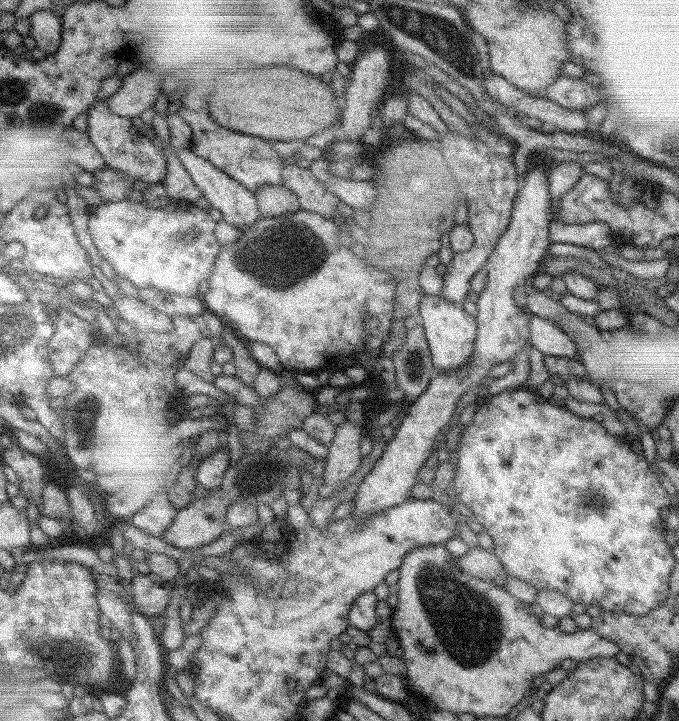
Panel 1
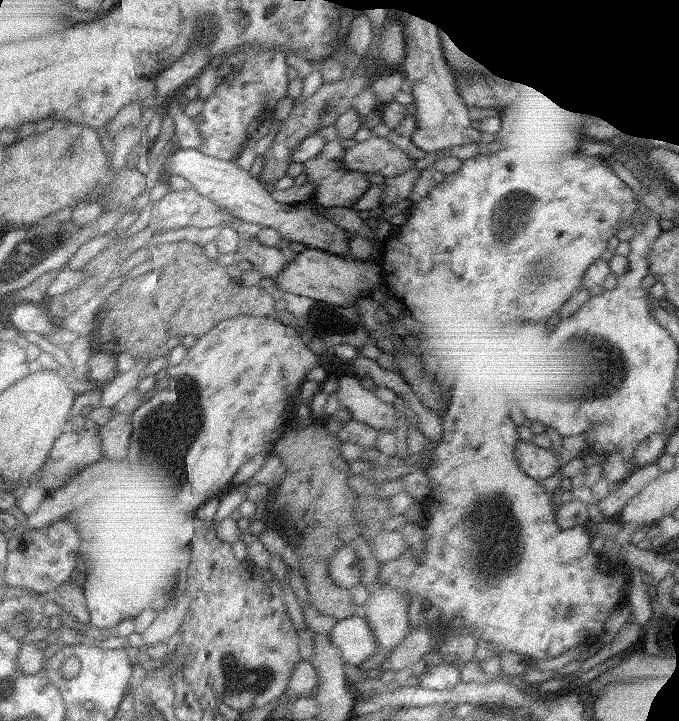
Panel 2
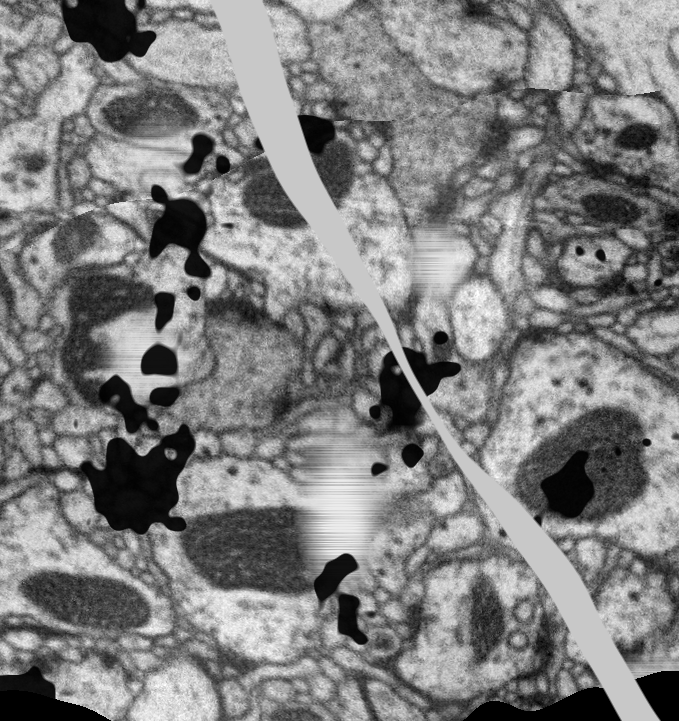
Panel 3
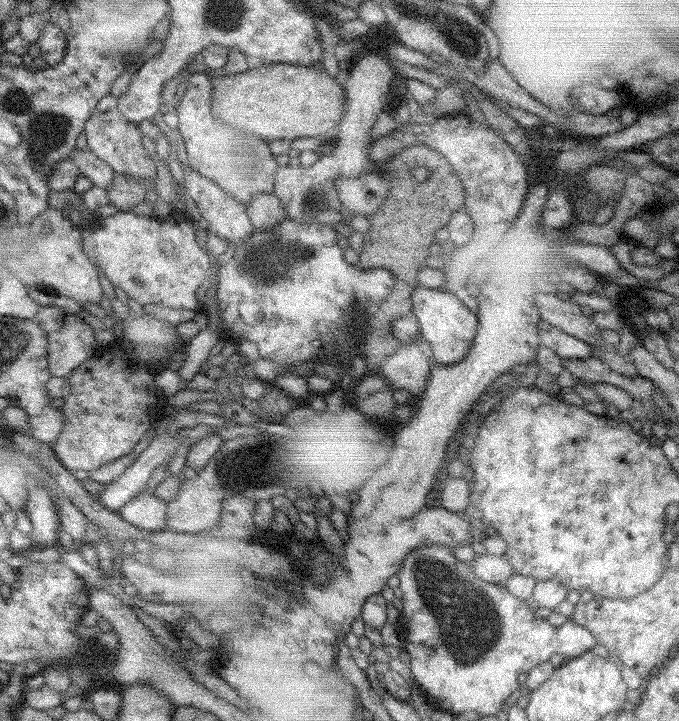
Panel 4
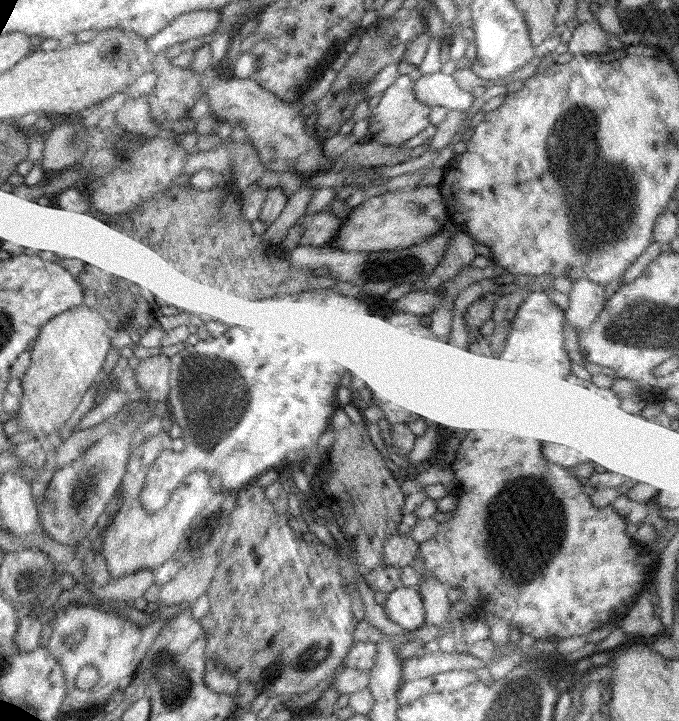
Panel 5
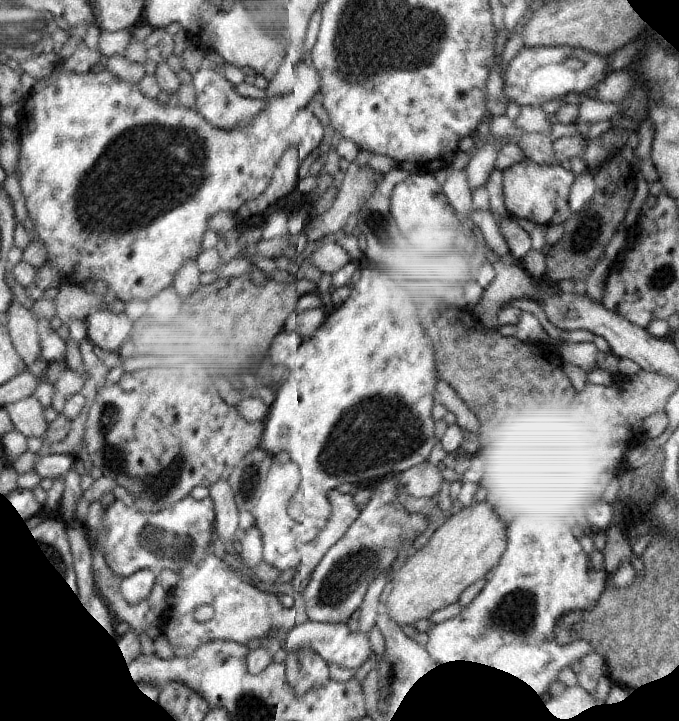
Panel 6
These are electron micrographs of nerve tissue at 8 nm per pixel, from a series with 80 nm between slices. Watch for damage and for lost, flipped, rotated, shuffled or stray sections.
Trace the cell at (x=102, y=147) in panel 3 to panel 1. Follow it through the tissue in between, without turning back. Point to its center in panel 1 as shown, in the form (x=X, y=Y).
(x=142, y=244)

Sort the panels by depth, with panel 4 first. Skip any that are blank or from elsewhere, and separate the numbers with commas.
4, 1, 2, 5, 6, 3

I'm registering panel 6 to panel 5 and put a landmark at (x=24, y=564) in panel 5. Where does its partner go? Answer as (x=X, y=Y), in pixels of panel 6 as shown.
(x=312, y=654)

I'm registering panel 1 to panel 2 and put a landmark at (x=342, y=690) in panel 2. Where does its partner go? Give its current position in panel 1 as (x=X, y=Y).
(x=105, y=523)

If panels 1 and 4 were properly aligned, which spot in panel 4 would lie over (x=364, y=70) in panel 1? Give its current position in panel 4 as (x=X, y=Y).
(x=366, y=63)

